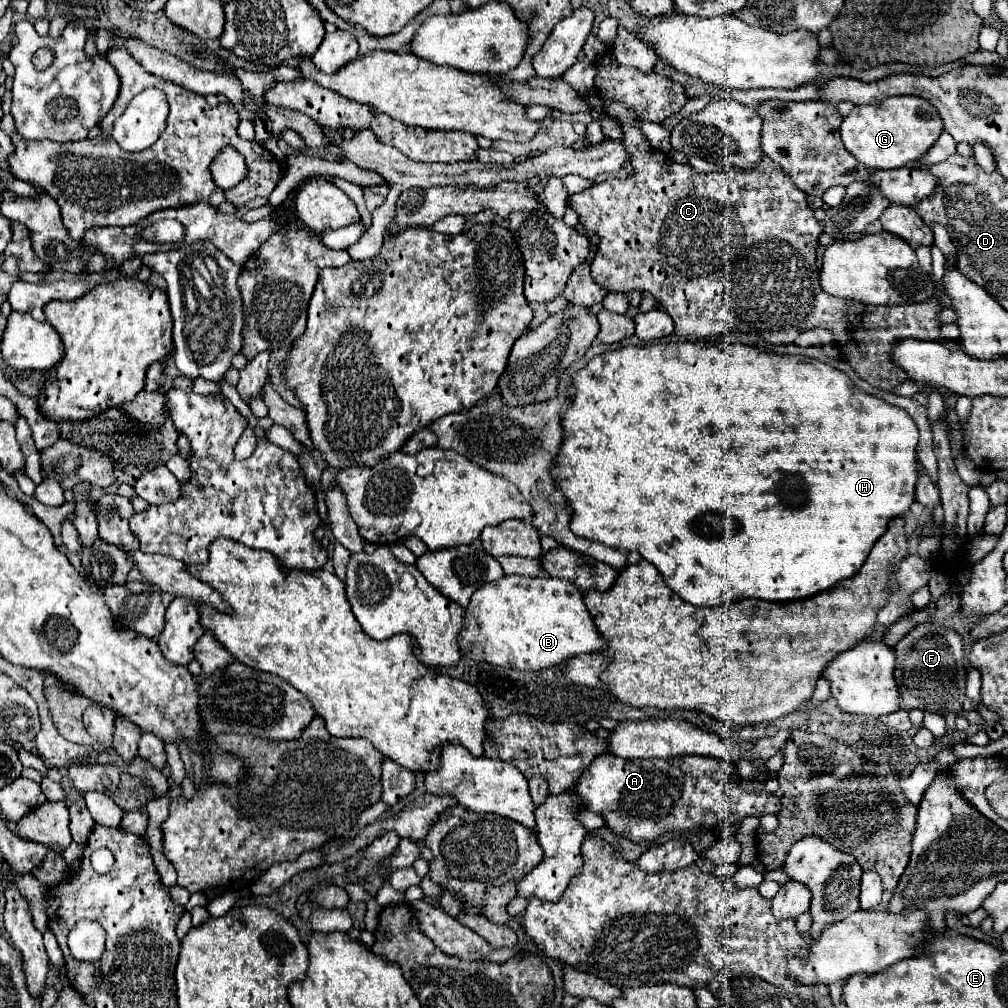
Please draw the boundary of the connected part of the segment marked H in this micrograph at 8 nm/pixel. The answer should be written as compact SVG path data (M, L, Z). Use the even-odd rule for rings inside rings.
M679 340L624 346L592 358L574 374L574 386L576 394L572 406L562 418L564 442L556 456L560 466L554 472L554 480L572 508L572 532L604 546L640 552L662 572L664 582L682 600L694 606L728 606L742 598L790 602L820 594L840 580L852 578L864 564L874 542L888 530L888 522L902 518L916 500L916 482L920 476L916 468L918 428L912 418L906 410L854 388L844 372L816 358L764 354L739 341L705 344L704 341Z

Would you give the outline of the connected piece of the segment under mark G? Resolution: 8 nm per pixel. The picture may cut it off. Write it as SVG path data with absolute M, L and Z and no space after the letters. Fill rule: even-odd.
M890 96L876 106L854 106L842 120L840 136L846 150L866 168L890 170L920 160L942 130L942 120L930 102L916 96Z

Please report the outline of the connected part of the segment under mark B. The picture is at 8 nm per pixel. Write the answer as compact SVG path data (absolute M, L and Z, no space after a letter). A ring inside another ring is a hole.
M504 576L498 582L490 582L478 588L470 604L466 606L464 626L460 630L460 650L474 662L488 662L494 666L516 668L516 670L540 670L560 666L566 658L582 652L598 652L606 646L606 640L598 634L590 612L586 610L582 592L568 580L550 576Z

